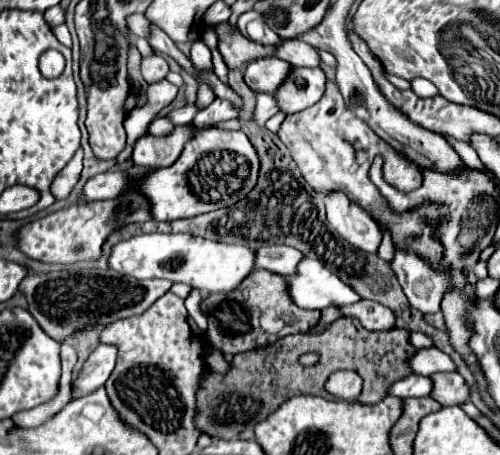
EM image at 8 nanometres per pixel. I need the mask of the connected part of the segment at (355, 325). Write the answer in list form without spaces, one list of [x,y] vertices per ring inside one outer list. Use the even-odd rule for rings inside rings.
[[[339,317],[323,333],[297,333],[263,349],[237,353],[227,373],[205,371],[197,389],[195,427],[213,439],[235,439],[243,429],[263,421],[293,395],[317,395],[331,399],[331,395],[325,391],[325,381],[339,369],[357,371],[363,379],[359,401],[365,405],[375,405],[387,395],[387,387],[393,381],[411,373],[407,365],[409,353],[415,353],[415,347],[409,343],[407,329],[395,327],[383,333],[371,333],[363,329],[357,319]],[[303,353],[317,353],[319,361],[305,367],[299,363]]]

